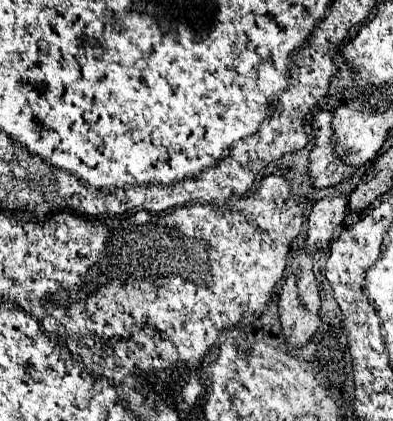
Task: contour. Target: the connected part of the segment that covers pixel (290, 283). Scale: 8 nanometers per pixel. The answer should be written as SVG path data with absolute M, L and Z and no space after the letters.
M287 279L279 291L279 321L285 341L291 349L303 347L319 329L321 317L301 307L295 279Z

